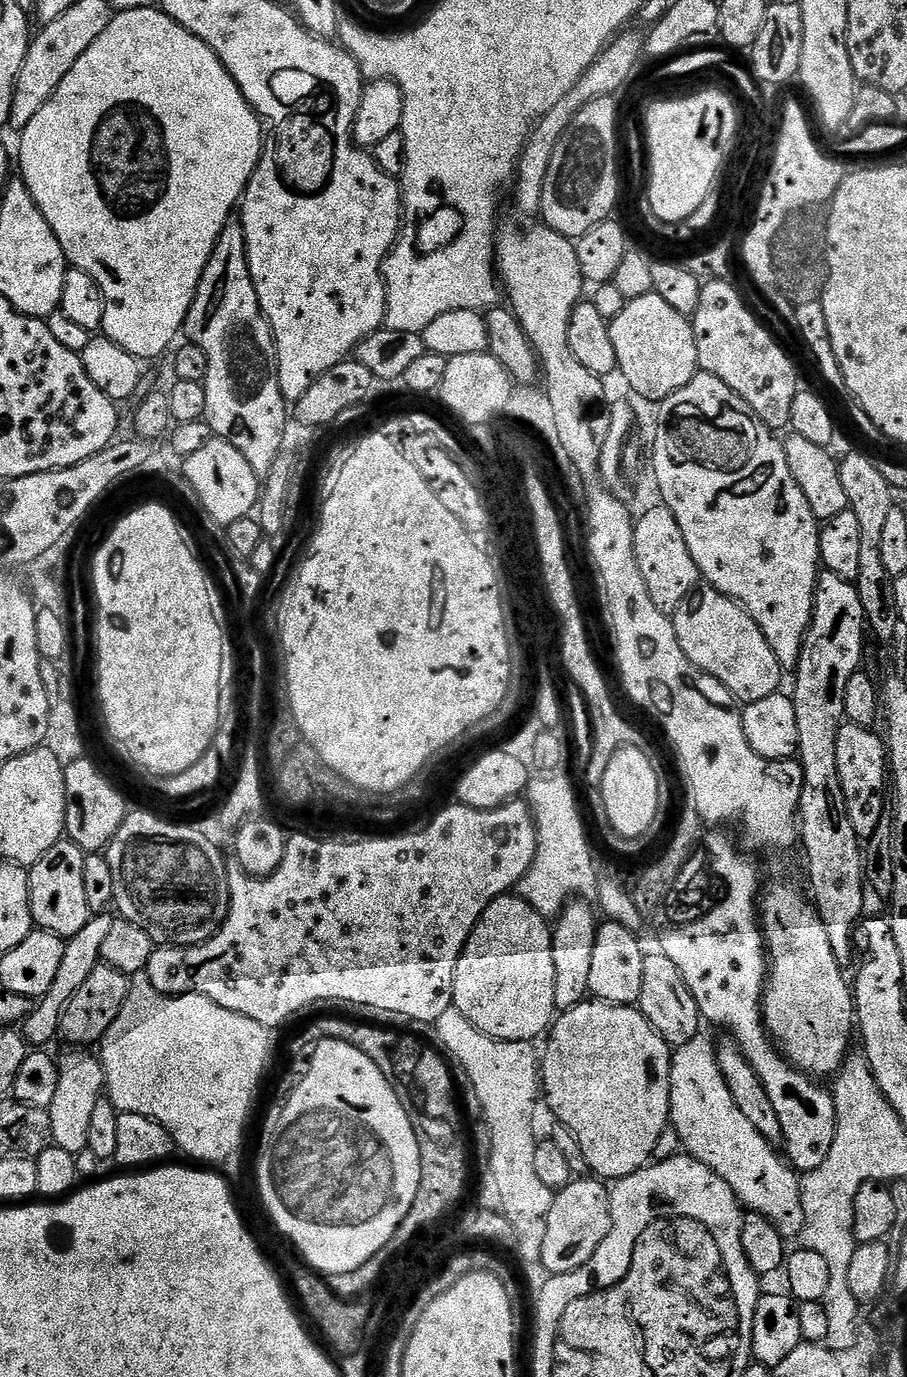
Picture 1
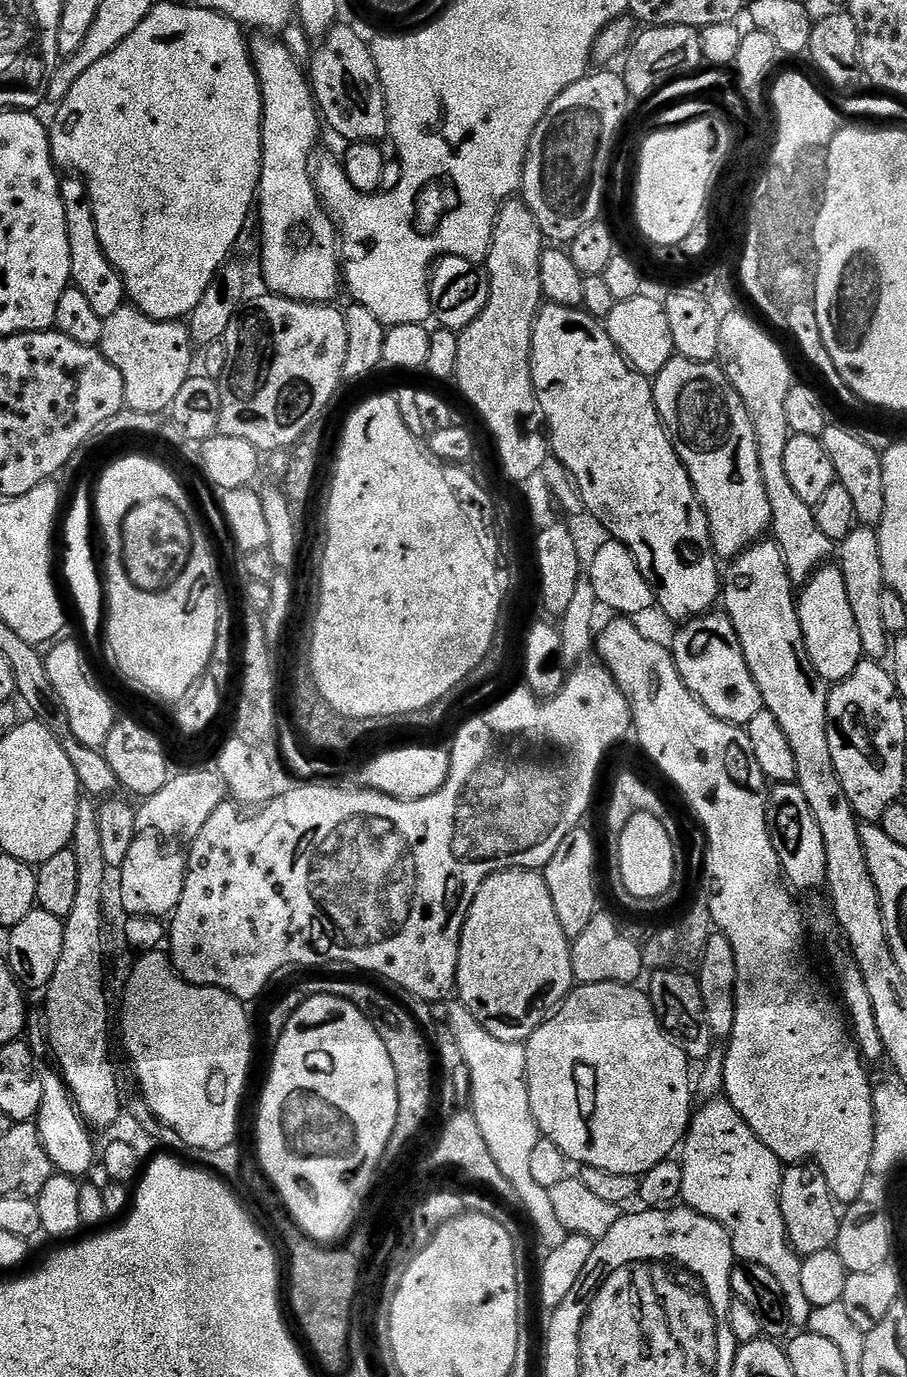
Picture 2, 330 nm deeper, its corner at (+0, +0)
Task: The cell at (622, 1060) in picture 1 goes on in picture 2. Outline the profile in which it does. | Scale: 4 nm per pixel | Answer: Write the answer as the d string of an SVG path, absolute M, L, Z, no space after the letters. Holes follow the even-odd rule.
M581 984L573 987L559 1005L549 1015L543 1024L539 1024L534 1034L526 1041L526 1074L528 1075L528 1093L530 1094L530 1110L536 1119L543 1139L554 1142L558 1150L567 1156L573 1165L586 1168L606 1170L610 1174L623 1176L643 1176L650 1166L658 1166L658 1162L669 1159L672 1152L681 1147L682 1141L688 1134L688 1123L692 1120L694 1105L692 1106L692 1092L694 1094L694 1076L688 1073L690 1061L688 1055L670 1039L660 1024L656 1011L652 1005L652 998L647 991L627 984Z

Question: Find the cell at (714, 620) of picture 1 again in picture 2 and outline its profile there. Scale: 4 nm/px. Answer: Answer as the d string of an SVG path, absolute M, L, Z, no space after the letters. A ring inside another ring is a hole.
M713 610L681 623L670 643L676 669L687 688L718 718L737 726L747 726L754 714L765 711L764 699L746 666L738 634L723 611Z

